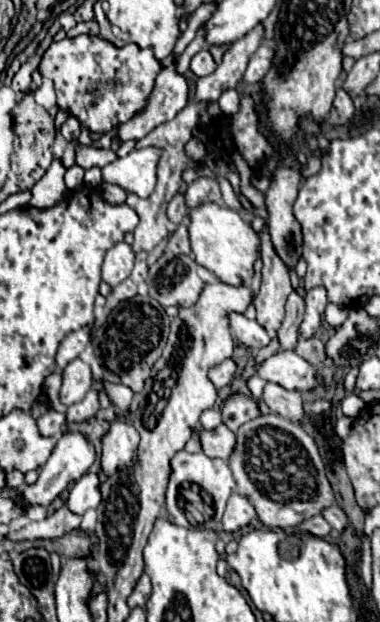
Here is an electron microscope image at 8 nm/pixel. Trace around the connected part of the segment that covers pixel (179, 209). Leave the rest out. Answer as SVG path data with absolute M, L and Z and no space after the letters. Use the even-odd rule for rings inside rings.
M178 192L168 204L168 218L170 218L170 222L180 224L186 218L186 212L188 212L188 206L184 202L184 194Z

